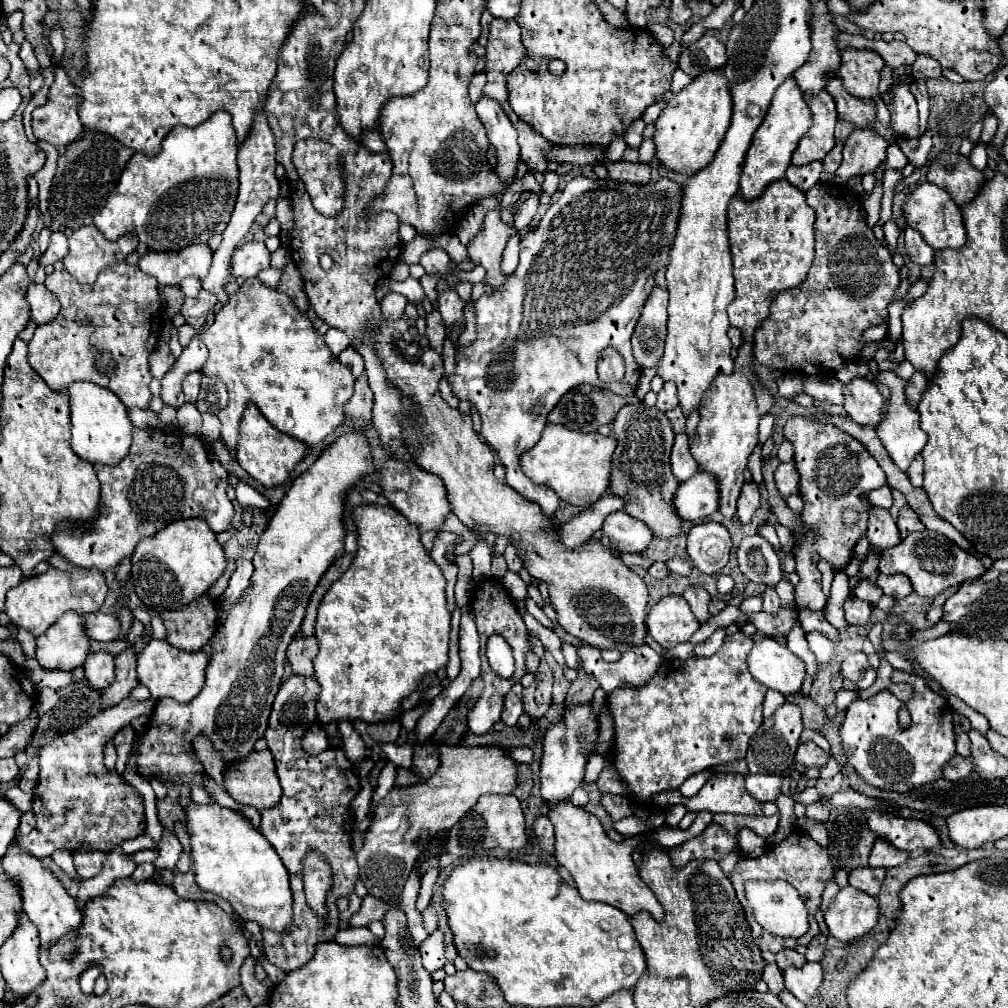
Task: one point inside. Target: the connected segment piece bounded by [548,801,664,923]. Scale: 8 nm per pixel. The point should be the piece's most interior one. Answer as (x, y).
(604, 871)

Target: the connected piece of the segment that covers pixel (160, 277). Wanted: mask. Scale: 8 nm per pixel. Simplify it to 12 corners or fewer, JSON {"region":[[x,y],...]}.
{"region":[[208,245],[178,253],[148,251],[138,267],[160,285],[204,279],[212,265]]}

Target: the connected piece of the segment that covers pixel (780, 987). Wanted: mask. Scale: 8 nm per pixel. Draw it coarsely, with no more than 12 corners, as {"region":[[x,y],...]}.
{"region":[[766,965],[762,977],[774,995],[786,989],[776,965]]}

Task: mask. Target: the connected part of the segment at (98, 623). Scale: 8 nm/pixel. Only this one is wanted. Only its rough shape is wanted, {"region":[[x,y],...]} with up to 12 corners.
{"region":[[88,613],[86,633],[94,641],[118,639],[116,615]]}

